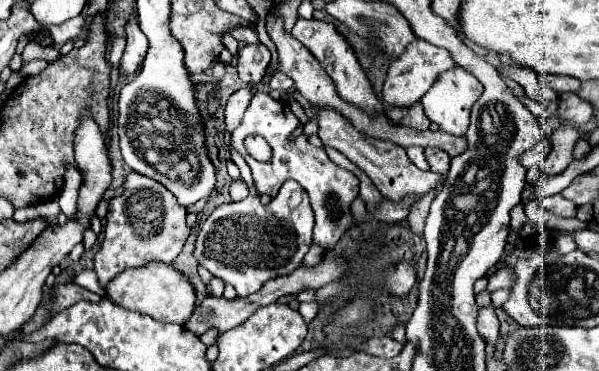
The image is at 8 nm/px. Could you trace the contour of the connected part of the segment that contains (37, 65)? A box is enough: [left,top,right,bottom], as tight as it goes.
[19,59,47,77]

